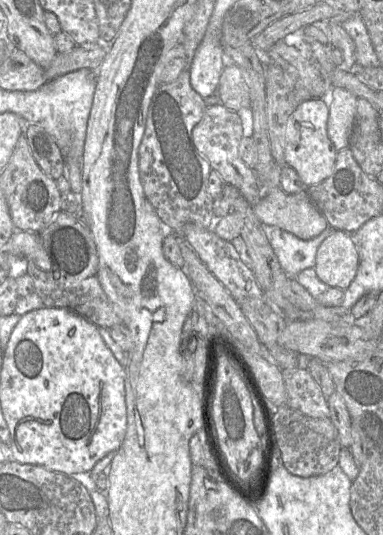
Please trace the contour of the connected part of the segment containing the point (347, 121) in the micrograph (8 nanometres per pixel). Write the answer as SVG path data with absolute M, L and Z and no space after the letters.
M332 87L328 96L317 99L324 99L329 105L328 134L335 148L338 151L350 149L350 141L357 115L358 97L344 88Z

